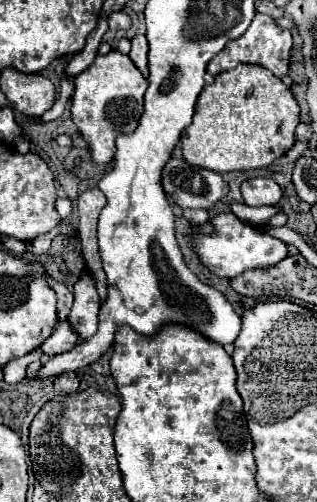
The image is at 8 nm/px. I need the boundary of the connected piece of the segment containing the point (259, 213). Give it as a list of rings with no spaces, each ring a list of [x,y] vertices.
[[[234,201],[234,203],[230,205],[230,209],[232,209],[232,213],[234,213],[240,221],[246,221],[246,223],[258,227],[258,225],[268,223],[270,217],[274,217],[274,215],[280,211],[280,205],[248,207],[248,205],[244,205],[244,203],[236,203],[236,201]]]

